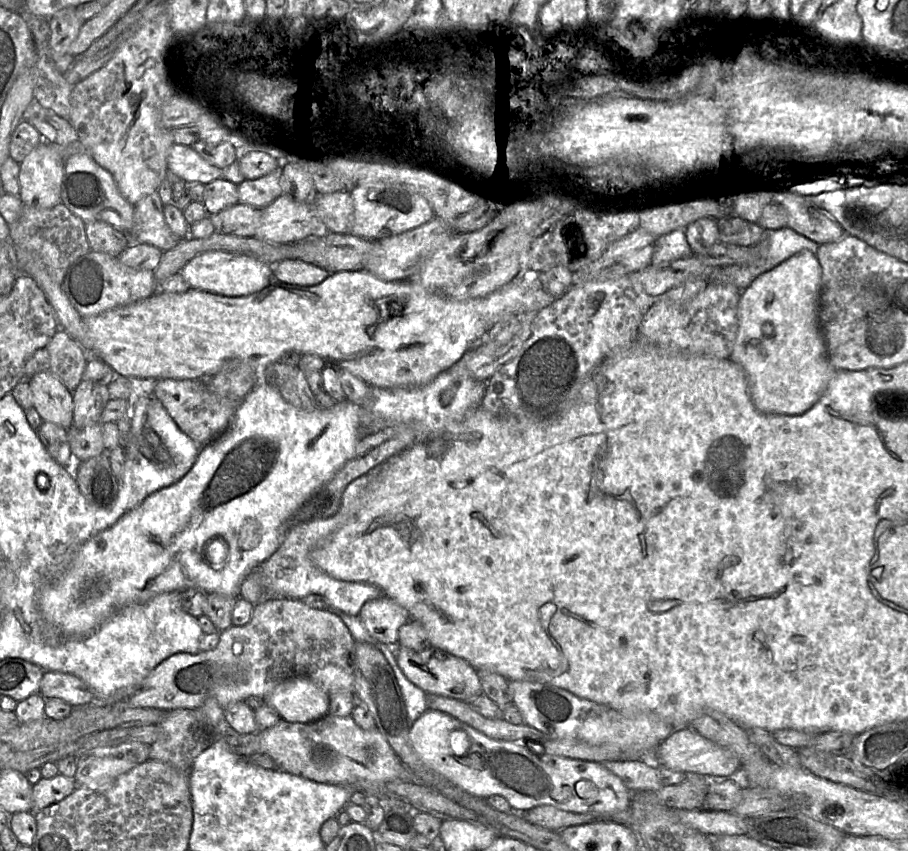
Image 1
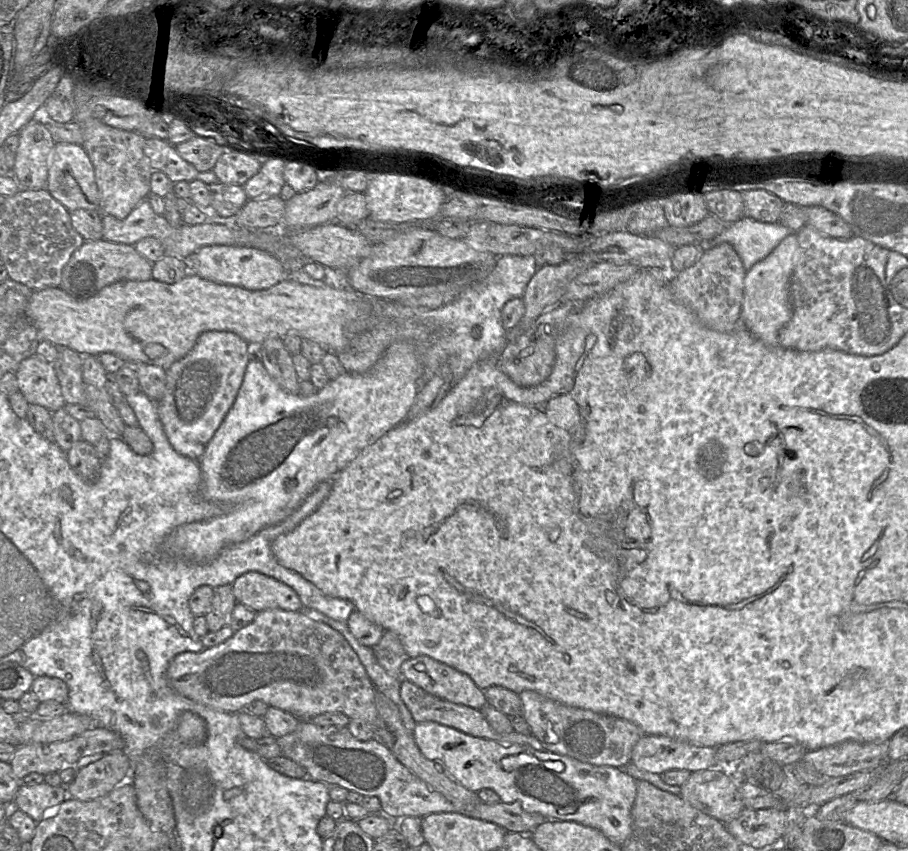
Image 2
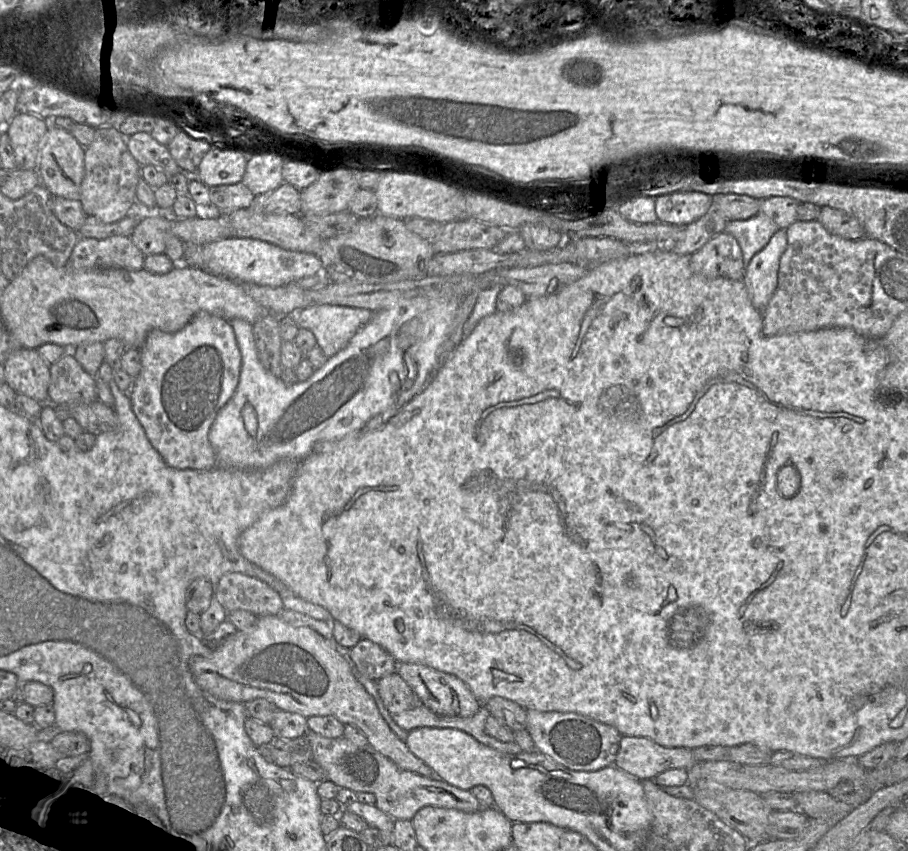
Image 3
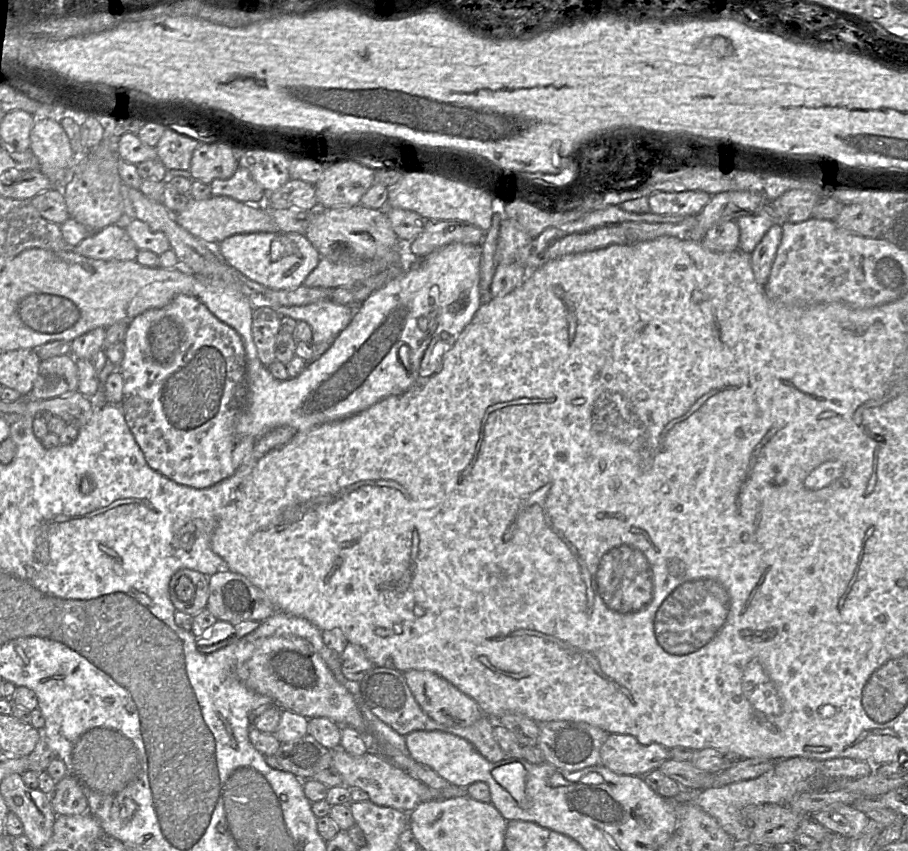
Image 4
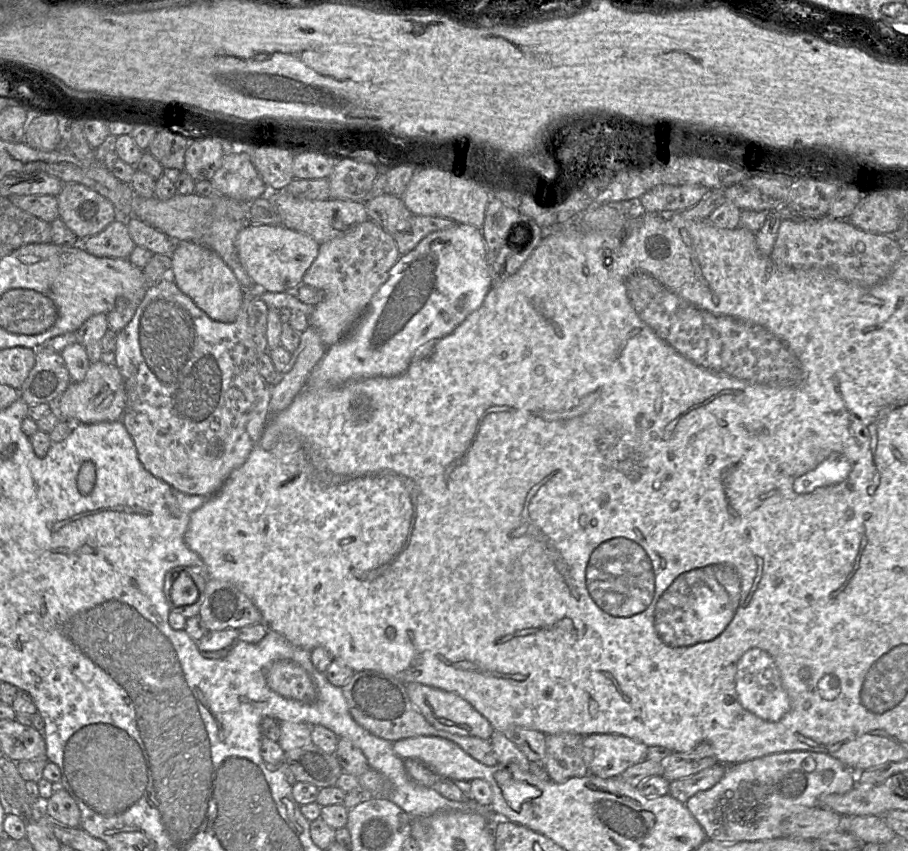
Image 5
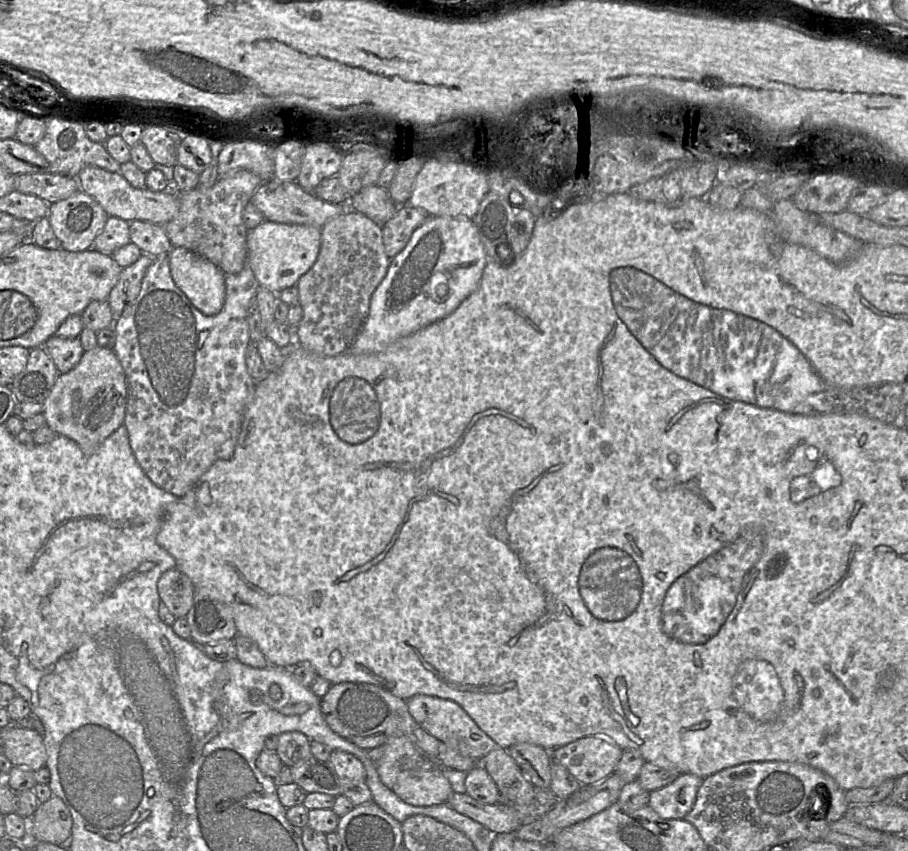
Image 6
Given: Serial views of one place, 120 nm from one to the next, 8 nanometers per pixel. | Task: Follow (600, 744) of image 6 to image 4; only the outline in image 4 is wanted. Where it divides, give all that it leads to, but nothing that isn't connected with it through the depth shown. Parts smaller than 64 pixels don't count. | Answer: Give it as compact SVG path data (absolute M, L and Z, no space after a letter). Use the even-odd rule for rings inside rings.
M610 734L600 749L600 765L620 775L644 777L669 758L664 746L641 744L634 736Z

